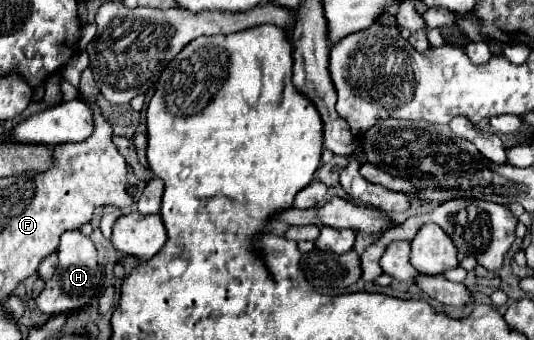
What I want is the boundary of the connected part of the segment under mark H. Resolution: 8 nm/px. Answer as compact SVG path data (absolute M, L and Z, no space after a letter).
M67 230L61 236L59 246L59 266L53 278L45 284L43 292L37 296L37 308L49 316L59 314L71 314L79 308L85 308L91 304L91 300L97 296L103 282L103 272L97 264L97 250L89 236L85 236L81 230Z

